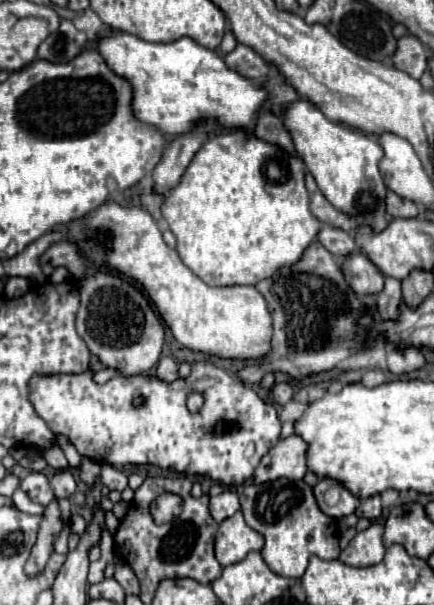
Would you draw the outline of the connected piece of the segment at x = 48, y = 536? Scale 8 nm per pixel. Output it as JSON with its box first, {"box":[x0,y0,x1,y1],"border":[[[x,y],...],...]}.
{"box":[24,499,62,577],"border":[[[54,499],[54,501],[46,507],[46,511],[44,511],[44,515],[42,515],[38,539],[36,539],[36,543],[34,543],[34,547],[32,547],[32,553],[30,553],[30,557],[28,557],[28,561],[26,561],[26,567],[24,567],[30,577],[40,575],[42,569],[46,567],[48,557],[52,555],[54,545],[56,545],[56,541],[58,541],[58,537],[60,537],[60,531],[62,531],[62,511],[60,511],[58,501]]]}

